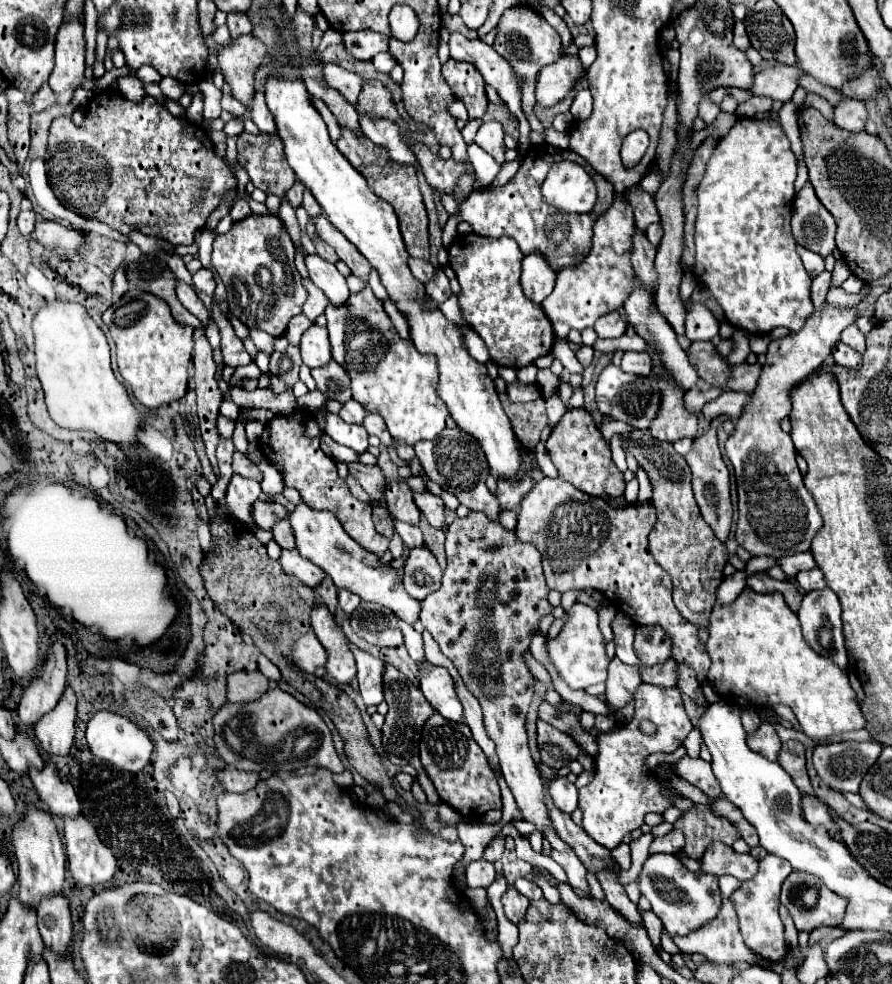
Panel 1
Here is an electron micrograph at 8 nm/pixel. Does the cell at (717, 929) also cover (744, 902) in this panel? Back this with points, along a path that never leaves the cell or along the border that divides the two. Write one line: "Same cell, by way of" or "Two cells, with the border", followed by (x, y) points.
Two cells, with the border (742, 882), (740, 888), (731, 896), (731, 901), (734, 901), (739, 928), (745, 940), (745, 945), (751, 951), (754, 951), (762, 961)

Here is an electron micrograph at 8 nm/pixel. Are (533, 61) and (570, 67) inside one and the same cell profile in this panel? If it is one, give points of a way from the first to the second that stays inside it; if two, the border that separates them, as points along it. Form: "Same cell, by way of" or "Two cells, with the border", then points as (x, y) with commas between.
Two cells, with the border (536, 106), (536, 97), (534, 92), (538, 74), (541, 72), (541, 69), (543, 67), (546, 67), (548, 66), (548, 64), (558, 61), (563, 54)

